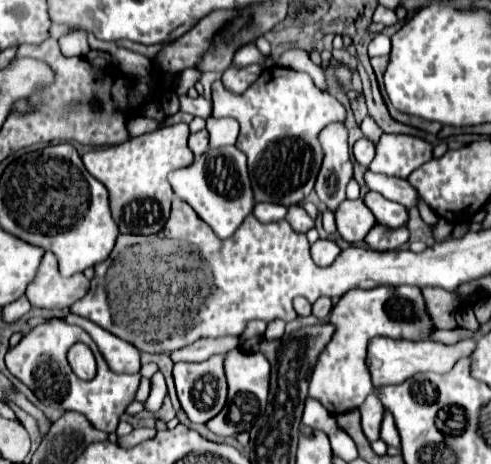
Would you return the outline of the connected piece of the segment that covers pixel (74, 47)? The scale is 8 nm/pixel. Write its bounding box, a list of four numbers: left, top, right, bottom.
[59,32,89,56]

